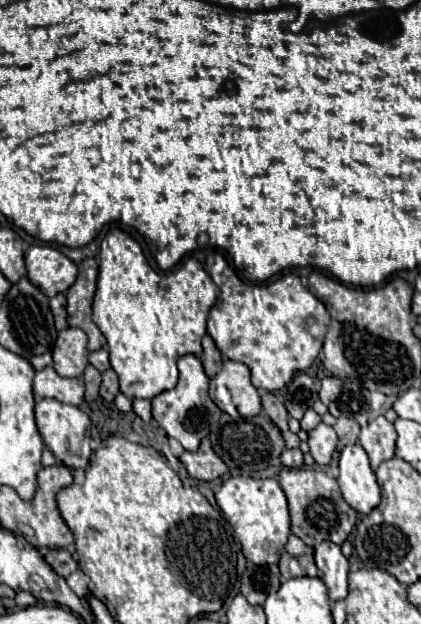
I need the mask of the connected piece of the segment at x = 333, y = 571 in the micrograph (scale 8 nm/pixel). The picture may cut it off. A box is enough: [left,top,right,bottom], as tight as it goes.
[315,542,349,602]

